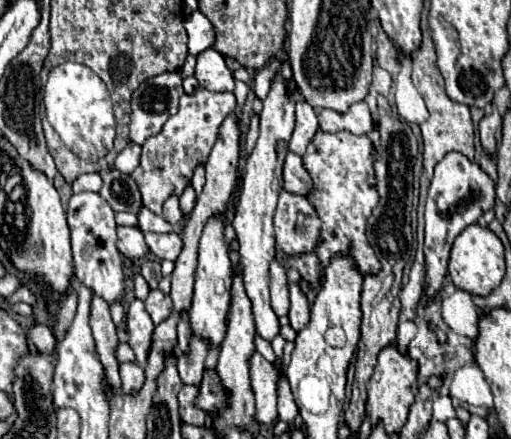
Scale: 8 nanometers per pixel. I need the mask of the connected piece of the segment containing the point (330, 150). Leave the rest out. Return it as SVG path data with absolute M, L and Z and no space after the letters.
M322 133L310 141L304 157L306 169L314 181L314 193L310 193L308 201L314 205L320 221L322 221L322 243L318 245L318 259L322 265L328 265L330 257L336 253L350 251L358 269L366 273L378 273L380 261L370 249L366 241L366 221L372 209L378 205L376 179L372 169L372 143L368 137L358 137L352 133Z

